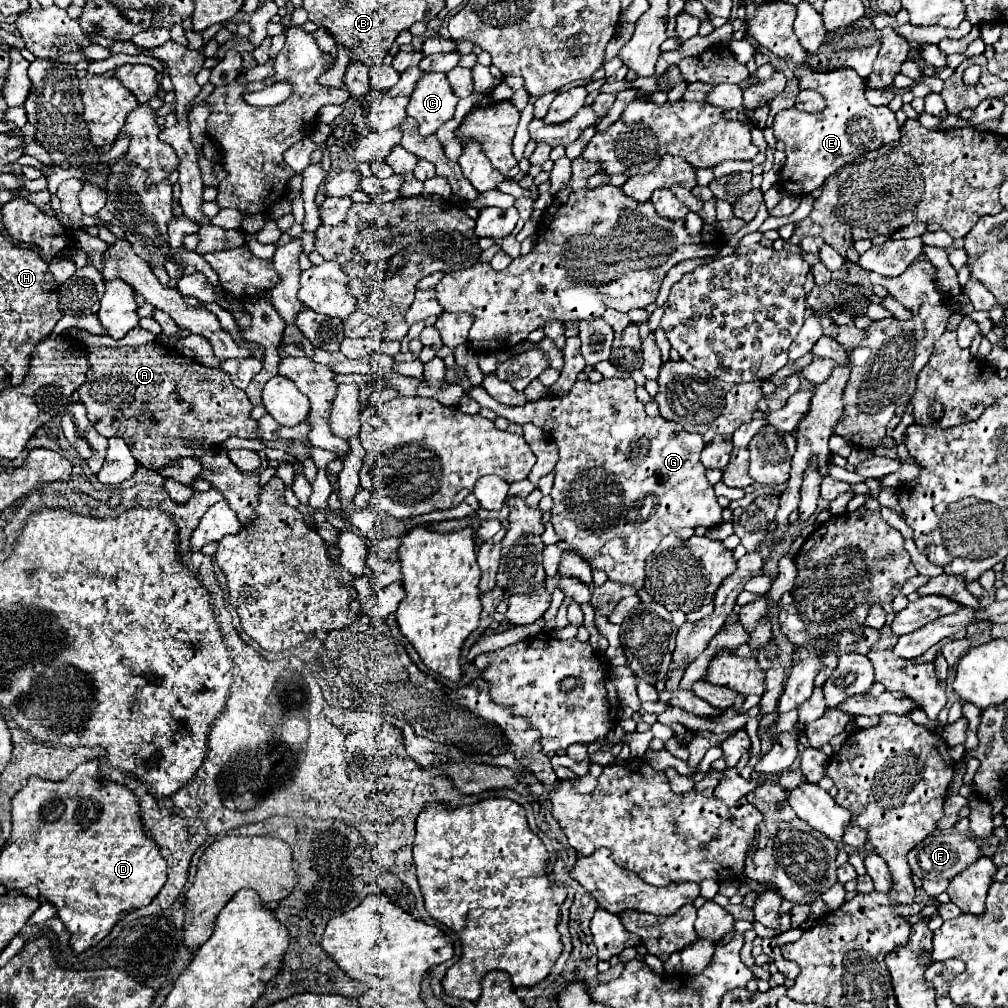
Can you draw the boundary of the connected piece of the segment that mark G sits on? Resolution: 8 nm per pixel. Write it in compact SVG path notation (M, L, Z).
M604 378L598 384L590 380L576 382L564 398L546 396L540 402L528 402L526 406L516 408L496 402L482 386L470 386L466 396L476 400L482 408L494 410L496 416L502 416L508 422L546 426L546 422L556 420L552 426L548 424L552 440L560 448L560 460L554 470L554 488L550 492L554 500L550 522L560 540L568 542L592 570L604 570L612 582L630 584L636 590L642 590L644 562L672 528L712 528L722 522L722 508L716 502L712 484L706 480L706 468L700 462L700 452L704 448L702 436L690 434L680 424L664 420L662 416L648 416L644 404L636 398L636 382L632 378Z

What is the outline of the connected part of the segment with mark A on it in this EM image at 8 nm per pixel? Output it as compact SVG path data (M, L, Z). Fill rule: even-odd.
M148 342L136 348L88 348L86 356L90 362L90 370L86 382L78 388L78 392L82 404L88 410L88 420L102 436L124 438L138 464L150 470L160 470L180 456L190 456L190 452L180 444L182 440L200 440L206 448L216 448L230 436L258 434L258 422L250 418L254 406L250 404L246 392L230 384L226 372L202 366L192 358L182 356L172 346Z

